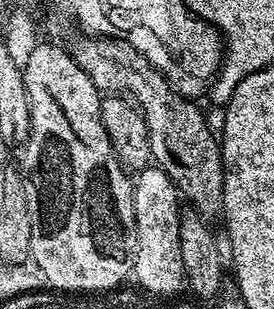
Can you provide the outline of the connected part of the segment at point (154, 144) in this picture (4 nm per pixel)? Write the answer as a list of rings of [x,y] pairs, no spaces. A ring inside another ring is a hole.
[[[99,35],[81,36],[76,46],[71,46],[70,52],[76,58],[78,67],[90,75],[94,87],[104,95],[119,95],[128,98],[144,116],[146,131],[150,137],[150,151],[152,161],[162,171],[166,171],[168,178],[176,185],[176,192],[185,202],[189,201],[191,208],[205,219],[221,212],[220,197],[224,193],[224,160],[220,157],[220,142],[217,134],[212,134],[208,121],[204,118],[202,110],[196,106],[195,100],[183,97],[162,76],[154,66],[148,62],[146,55],[134,51],[130,43],[117,37],[102,37]]]

